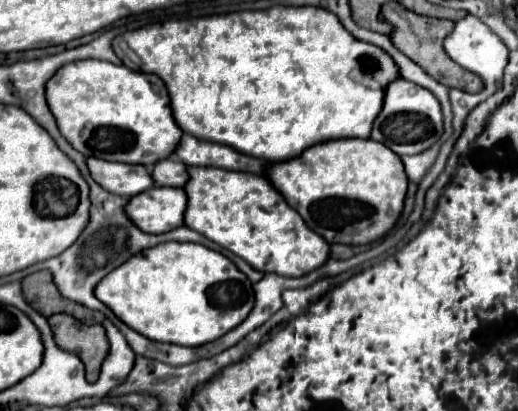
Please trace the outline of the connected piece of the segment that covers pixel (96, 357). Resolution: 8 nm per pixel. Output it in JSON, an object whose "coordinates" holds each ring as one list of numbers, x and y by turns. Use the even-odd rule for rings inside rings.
{"coordinates":[[54,314,48,318,60,348,80,356,86,366,86,380,96,382,100,366,110,352,106,330,100,324,84,326,70,314]]}

